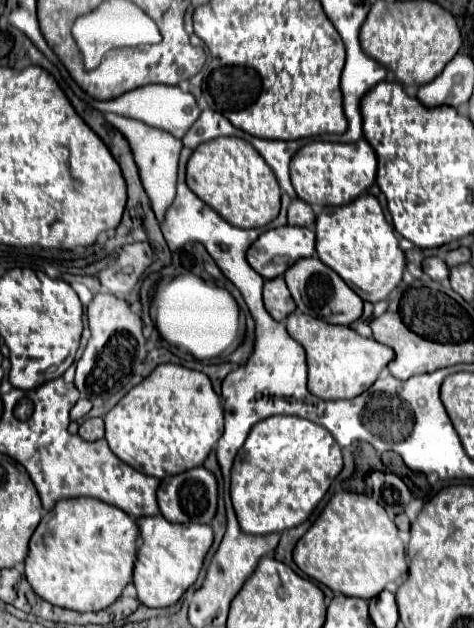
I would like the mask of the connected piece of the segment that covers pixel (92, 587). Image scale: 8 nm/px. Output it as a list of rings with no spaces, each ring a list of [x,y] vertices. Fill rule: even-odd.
[[[93,497],[61,499],[55,507],[41,519],[29,545],[29,555],[25,559],[25,575],[37,595],[45,601],[73,609],[73,611],[101,611],[117,601],[125,585],[133,579],[133,567],[137,557],[137,537],[139,527],[133,517],[129,517],[119,507],[107,505]]]

